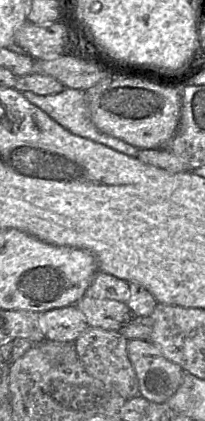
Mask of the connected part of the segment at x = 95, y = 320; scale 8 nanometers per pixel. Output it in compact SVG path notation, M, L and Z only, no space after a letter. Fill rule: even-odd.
M84 296L76 303L77 308L83 313L89 327L96 327L107 331L118 332L120 328L130 322L134 315L129 307L122 302L108 299L94 299Z

